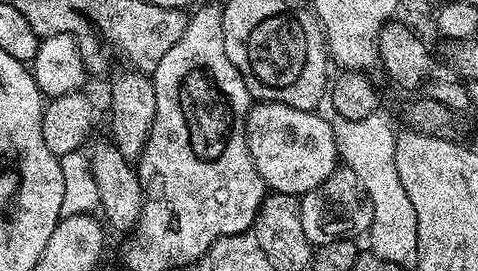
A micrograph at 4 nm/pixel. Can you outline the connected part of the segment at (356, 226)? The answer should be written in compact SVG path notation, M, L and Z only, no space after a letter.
M340 166L323 184L299 199L301 225L305 228L305 237L316 248L338 239L355 239L366 236L373 221L373 205L367 199L367 192L359 184L357 173L347 166Z

